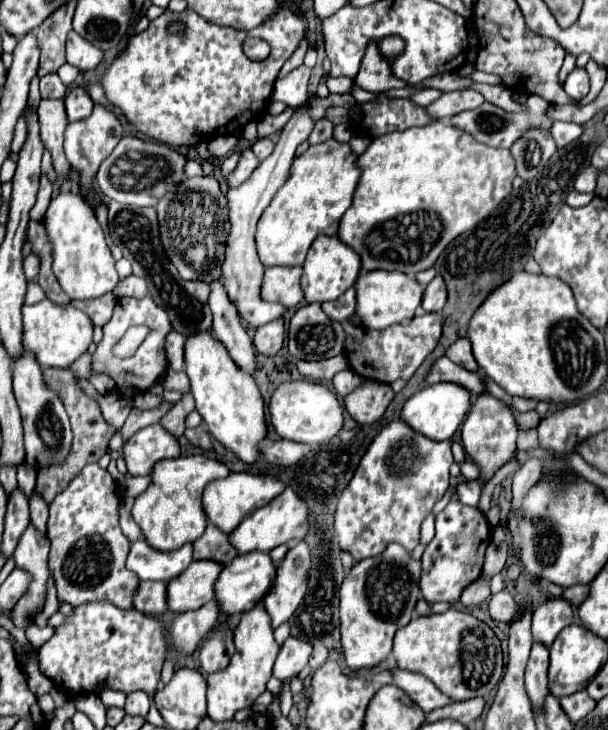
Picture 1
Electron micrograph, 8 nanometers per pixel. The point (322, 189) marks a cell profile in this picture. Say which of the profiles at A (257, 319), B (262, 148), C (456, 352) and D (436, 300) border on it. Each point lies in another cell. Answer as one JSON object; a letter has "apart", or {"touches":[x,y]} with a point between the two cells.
{"A":{"touches":[263,213]},"B":"apart","C":"apart","D":"apart"}

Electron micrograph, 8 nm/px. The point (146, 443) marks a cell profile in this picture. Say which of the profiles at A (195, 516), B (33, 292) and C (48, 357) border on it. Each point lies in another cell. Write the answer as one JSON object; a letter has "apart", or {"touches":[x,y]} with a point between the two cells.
{"A":{"touches":[161,459]},"B":"apart","C":"apart"}

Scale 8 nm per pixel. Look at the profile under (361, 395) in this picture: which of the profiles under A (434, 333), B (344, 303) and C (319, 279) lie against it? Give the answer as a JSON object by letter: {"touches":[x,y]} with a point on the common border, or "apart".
{"A":{"touches":[377,380]},"B":"apart","C":"apart"}

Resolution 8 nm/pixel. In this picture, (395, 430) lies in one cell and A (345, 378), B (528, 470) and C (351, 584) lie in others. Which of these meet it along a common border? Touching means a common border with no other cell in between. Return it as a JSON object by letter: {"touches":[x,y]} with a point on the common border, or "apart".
{"A":"apart","B":"apart","C":{"touches":[384,548]}}

